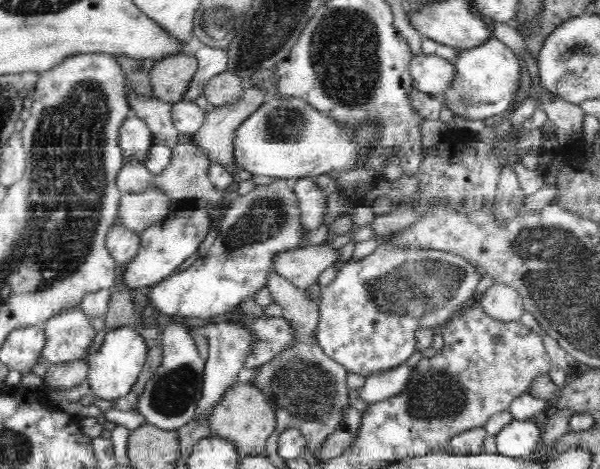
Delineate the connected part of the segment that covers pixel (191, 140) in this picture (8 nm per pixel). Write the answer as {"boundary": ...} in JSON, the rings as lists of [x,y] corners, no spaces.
{"boundary":[[[181,134],[178,144],[172,149],[169,167],[161,175],[154,176],[153,183],[171,198],[193,201],[208,199],[212,207],[224,207],[226,204],[223,200],[223,191],[217,190],[208,176],[212,161],[206,149],[195,143],[195,134]]]}

